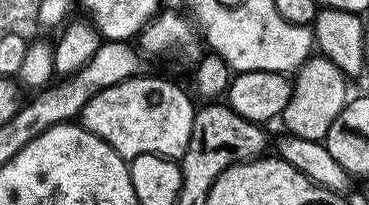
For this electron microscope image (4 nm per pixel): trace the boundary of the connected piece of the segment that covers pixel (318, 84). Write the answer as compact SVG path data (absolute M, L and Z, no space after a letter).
M322 53L311 54L310 58L302 62L293 76L292 97L286 108L282 110L280 123L283 123L289 134L295 135L301 140L322 141L325 140L328 129L332 129L332 121L340 117L348 102L346 95L347 76L337 67L330 58Z

